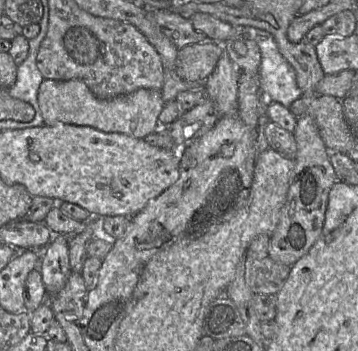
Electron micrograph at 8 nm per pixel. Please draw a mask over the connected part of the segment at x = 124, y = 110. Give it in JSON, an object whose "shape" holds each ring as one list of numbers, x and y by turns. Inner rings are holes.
{"shape":[[44,79,39,86,37,100,44,125,90,126,103,132,121,133,137,139,144,139,160,128,158,118,164,106,161,90,138,89,130,94,101,99,84,82,77,79]]}

